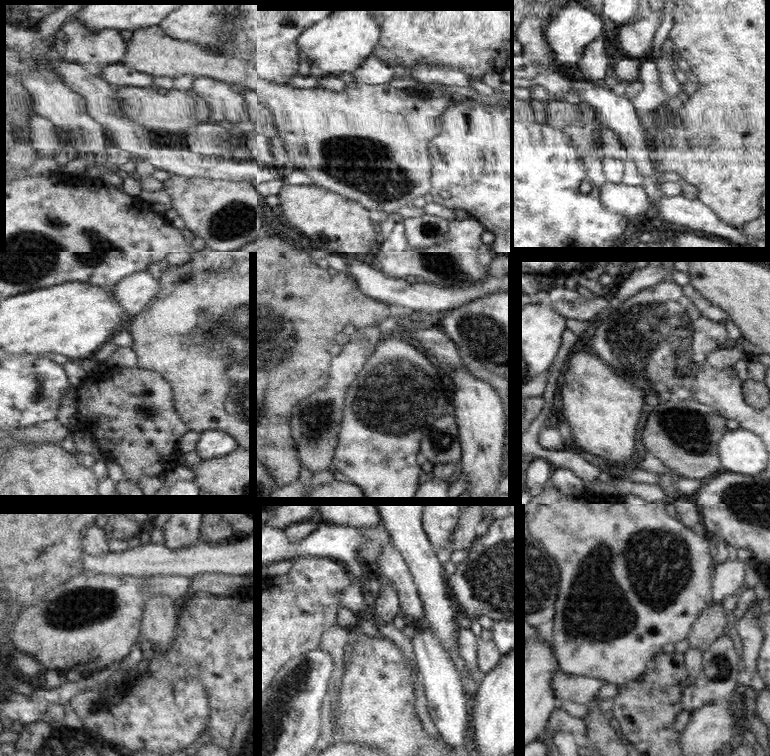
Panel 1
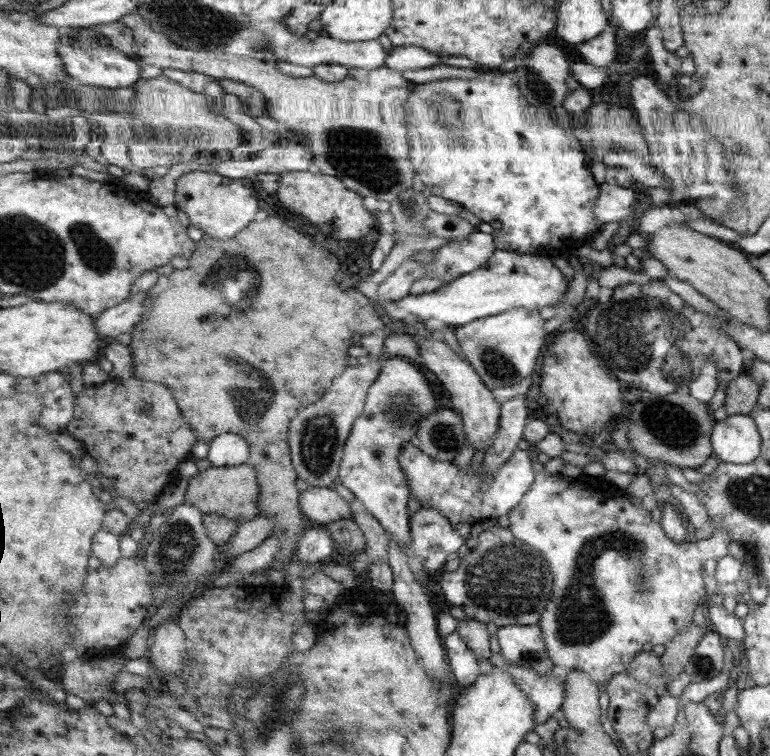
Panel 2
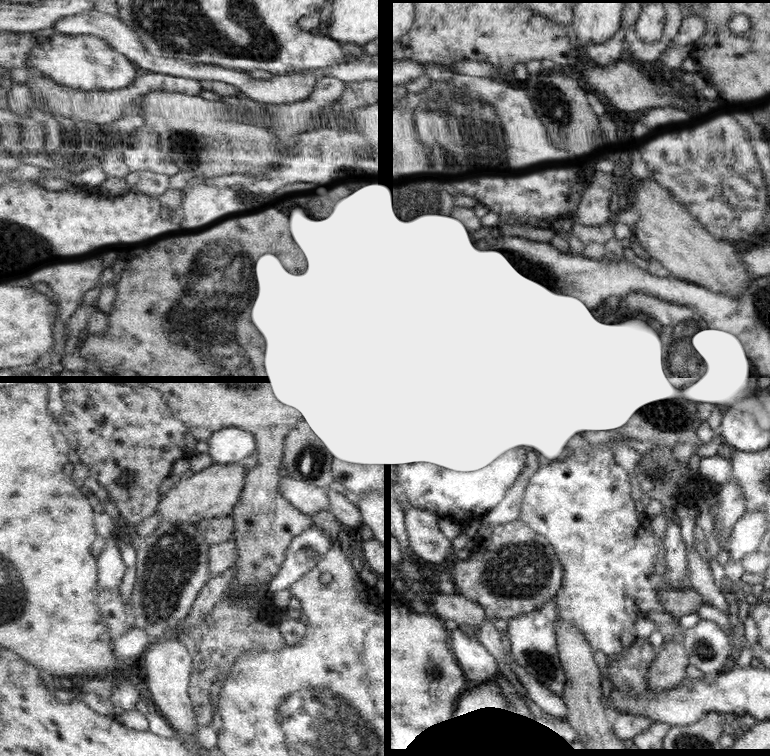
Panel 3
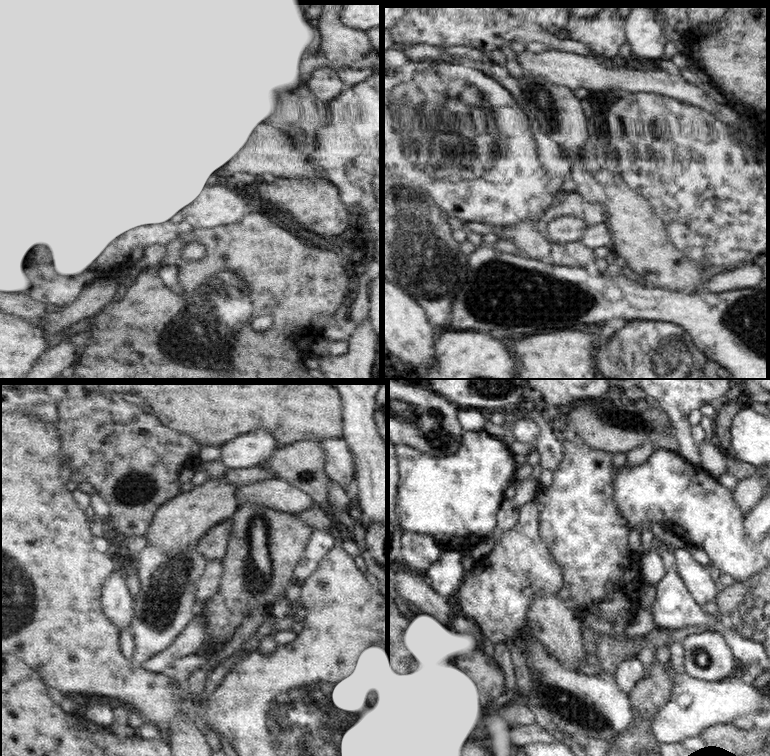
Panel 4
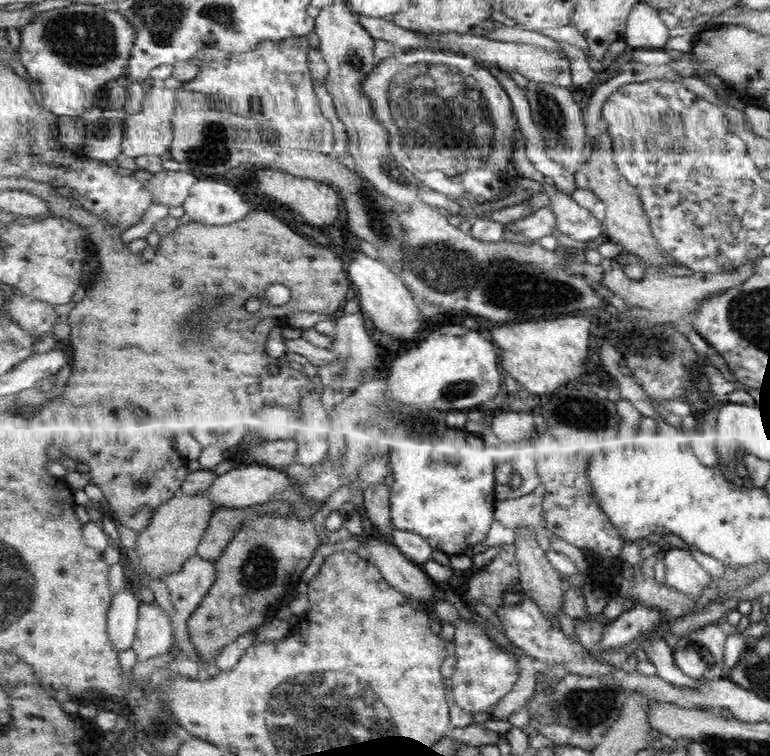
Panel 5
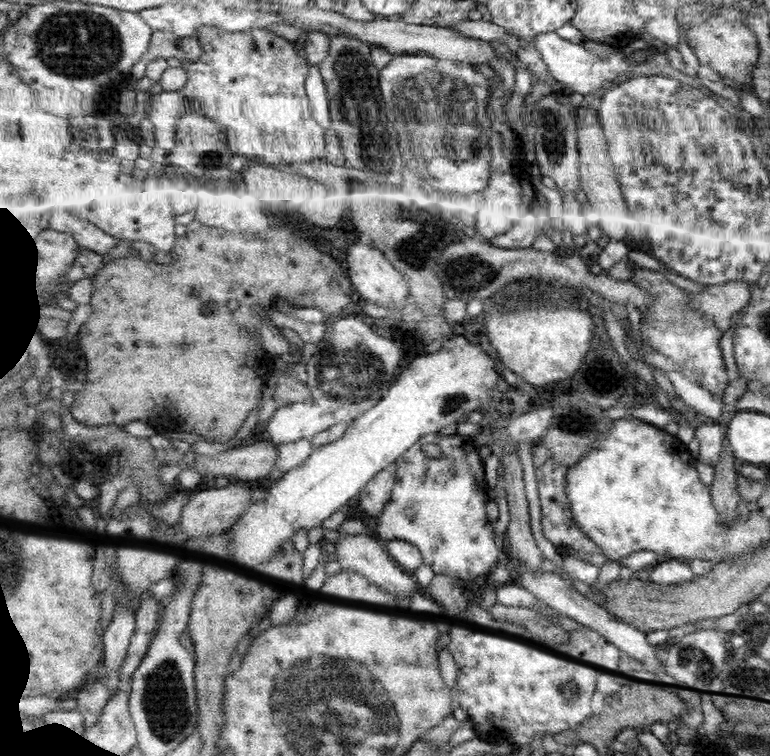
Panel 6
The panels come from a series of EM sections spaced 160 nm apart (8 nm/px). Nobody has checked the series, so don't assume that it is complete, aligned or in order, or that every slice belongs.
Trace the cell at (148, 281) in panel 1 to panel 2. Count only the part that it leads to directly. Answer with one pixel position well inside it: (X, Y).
(122, 319)

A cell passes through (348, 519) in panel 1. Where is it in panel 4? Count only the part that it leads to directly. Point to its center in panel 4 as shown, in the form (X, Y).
(275, 494)

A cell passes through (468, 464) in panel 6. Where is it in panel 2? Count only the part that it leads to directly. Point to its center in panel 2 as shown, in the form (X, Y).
(460, 493)

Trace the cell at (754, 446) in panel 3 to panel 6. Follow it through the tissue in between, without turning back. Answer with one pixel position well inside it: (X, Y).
(757, 440)

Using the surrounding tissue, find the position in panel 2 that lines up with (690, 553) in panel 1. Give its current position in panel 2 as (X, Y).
(679, 554)

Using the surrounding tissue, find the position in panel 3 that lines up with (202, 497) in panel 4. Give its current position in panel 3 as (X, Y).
(198, 488)

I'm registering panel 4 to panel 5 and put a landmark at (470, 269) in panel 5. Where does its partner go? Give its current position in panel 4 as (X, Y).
(471, 276)

